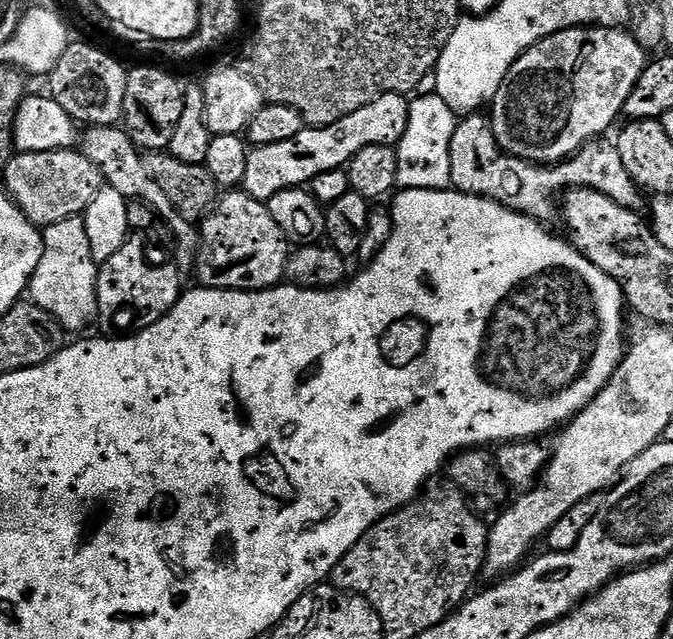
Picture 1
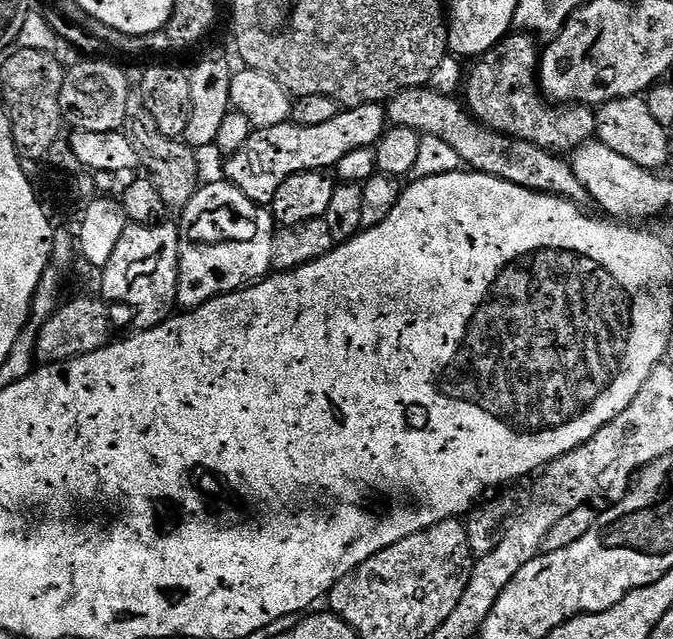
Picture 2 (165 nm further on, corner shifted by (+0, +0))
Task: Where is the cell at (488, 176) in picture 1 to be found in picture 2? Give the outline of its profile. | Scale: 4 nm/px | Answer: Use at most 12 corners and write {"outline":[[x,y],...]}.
{"outline":[[537,37],[499,40],[466,76],[481,124],[548,152],[596,135],[587,104],[543,99]]}

